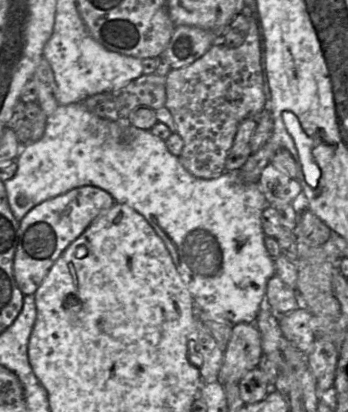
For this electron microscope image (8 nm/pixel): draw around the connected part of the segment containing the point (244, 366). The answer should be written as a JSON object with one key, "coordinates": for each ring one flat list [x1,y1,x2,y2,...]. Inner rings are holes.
{"coordinates":[[239,323,232,328,232,335,224,353,223,364,219,372,219,381,222,385,226,383,238,383,250,371,258,368,263,355,261,334,253,323]]}

